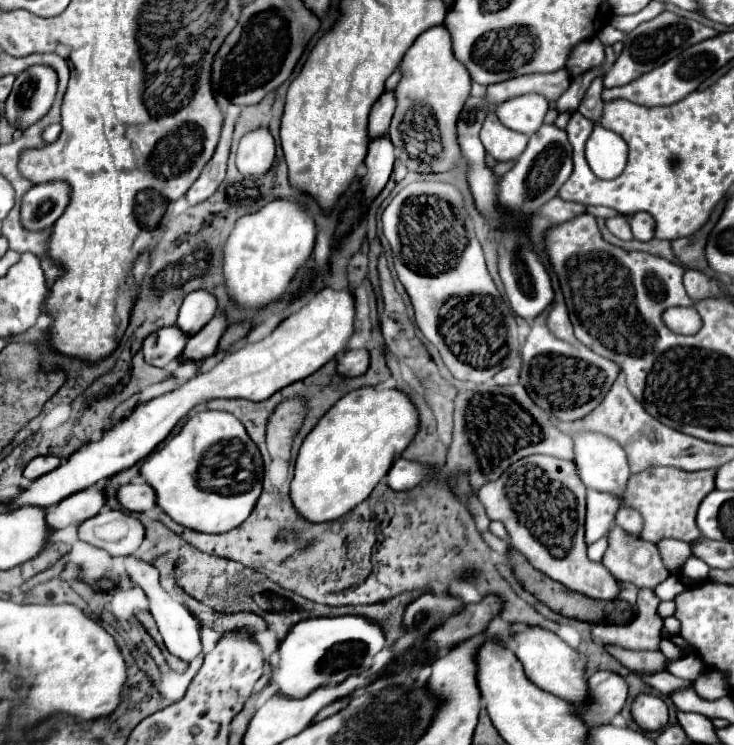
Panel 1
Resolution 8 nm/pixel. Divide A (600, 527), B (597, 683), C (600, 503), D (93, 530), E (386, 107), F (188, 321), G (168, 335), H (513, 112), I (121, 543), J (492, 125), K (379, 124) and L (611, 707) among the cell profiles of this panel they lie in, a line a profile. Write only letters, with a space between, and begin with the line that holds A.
A C
B L
D I
E K
F
G
H
J

